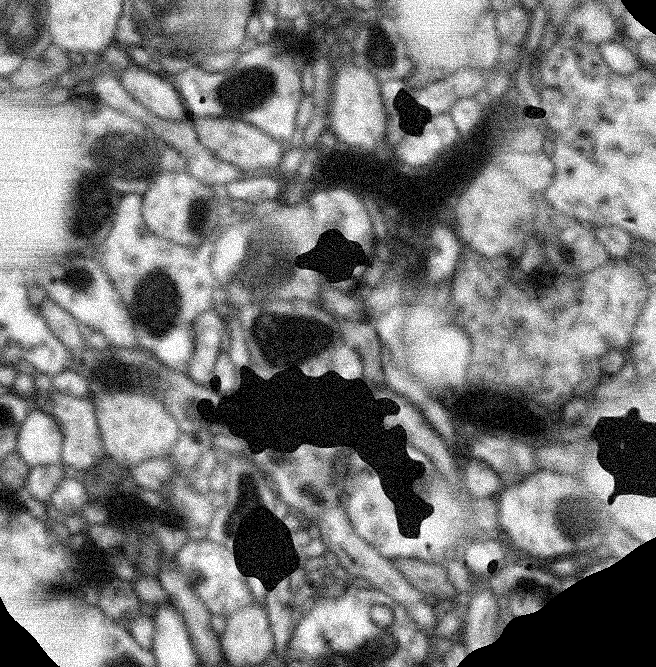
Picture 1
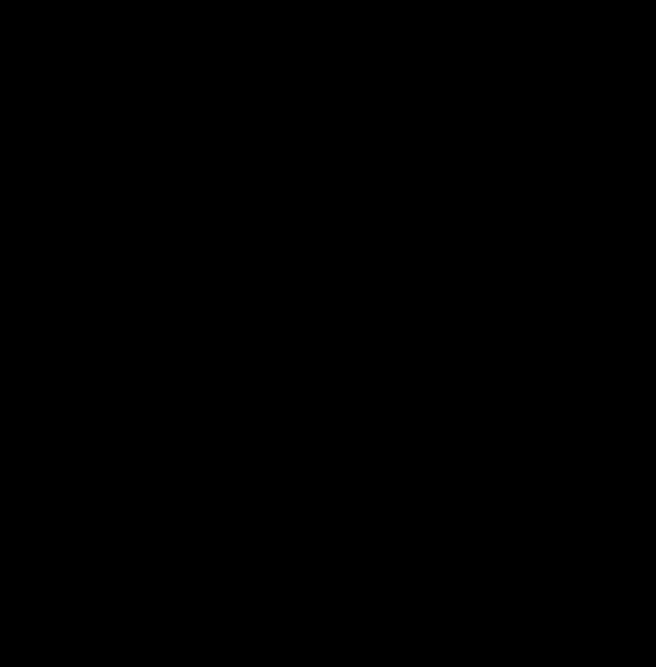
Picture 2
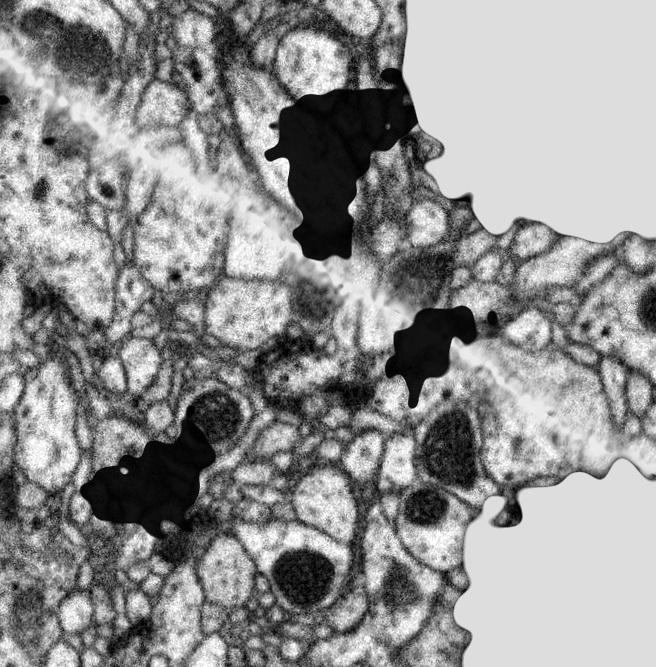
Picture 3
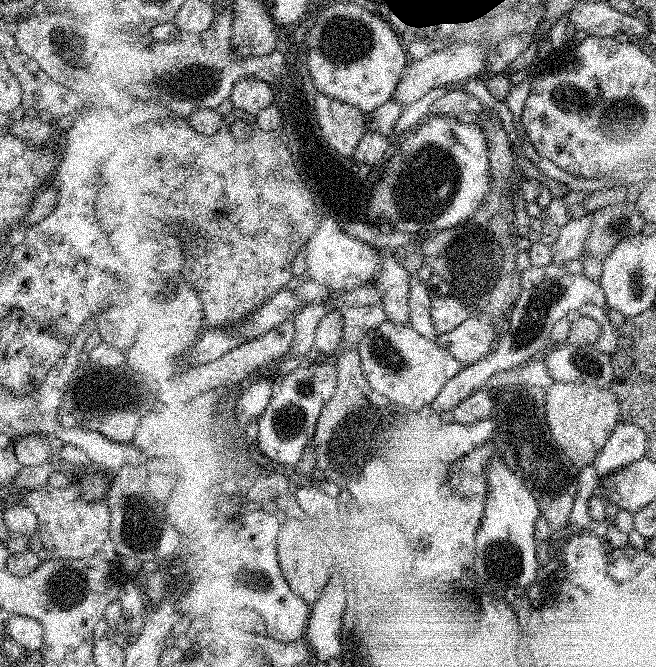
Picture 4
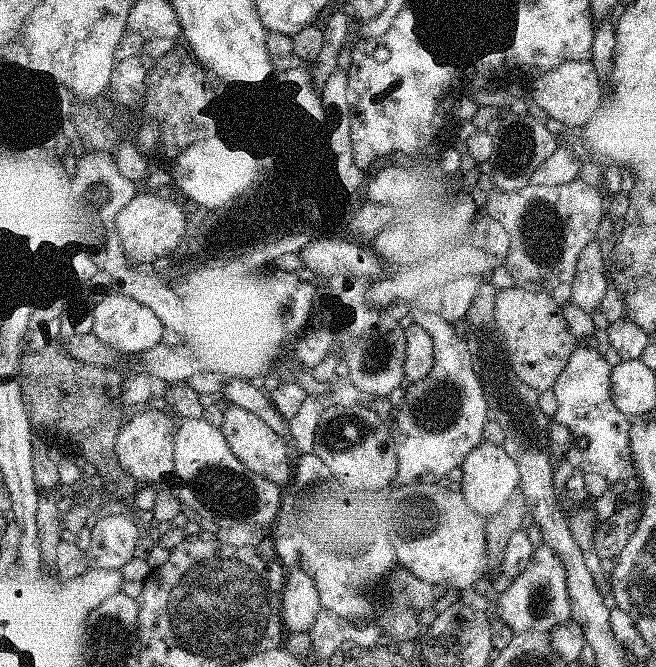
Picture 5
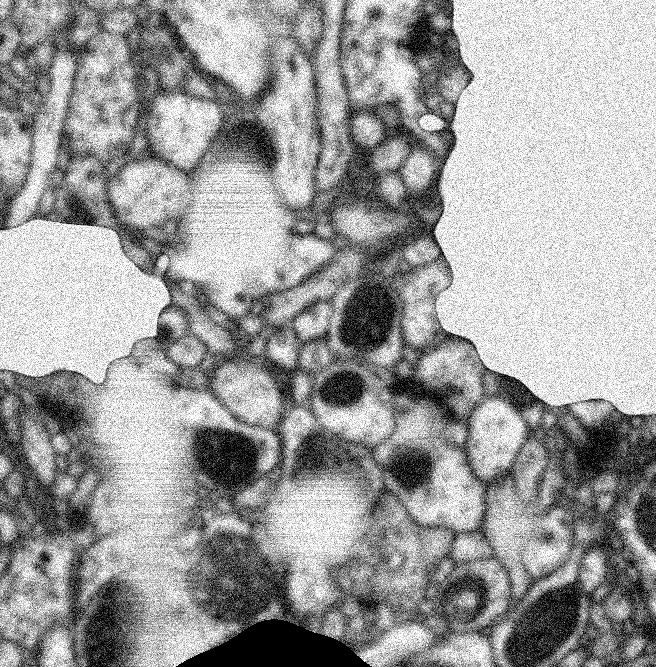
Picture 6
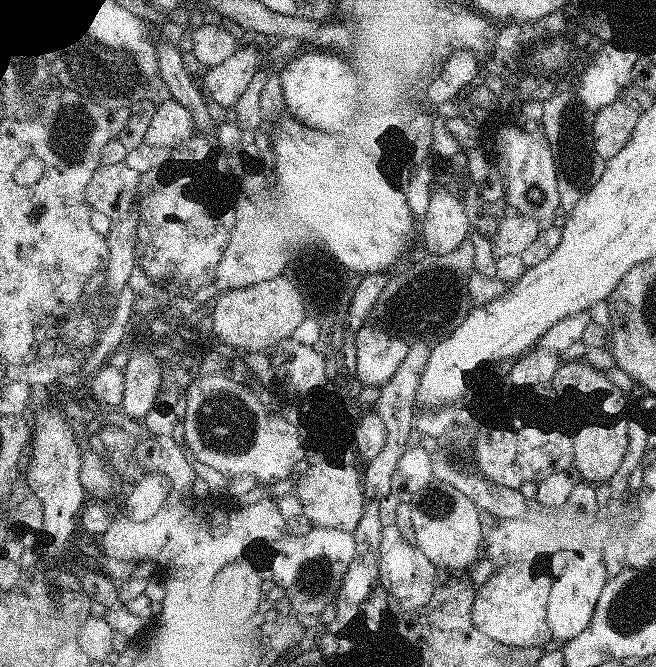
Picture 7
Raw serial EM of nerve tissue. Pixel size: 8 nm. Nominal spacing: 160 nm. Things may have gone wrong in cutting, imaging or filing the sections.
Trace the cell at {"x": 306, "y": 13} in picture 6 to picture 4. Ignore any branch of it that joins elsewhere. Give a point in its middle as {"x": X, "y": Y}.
{"x": 380, "y": 450}

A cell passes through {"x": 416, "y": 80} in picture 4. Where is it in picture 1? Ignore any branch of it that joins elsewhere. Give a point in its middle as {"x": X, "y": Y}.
{"x": 478, "y": 638}

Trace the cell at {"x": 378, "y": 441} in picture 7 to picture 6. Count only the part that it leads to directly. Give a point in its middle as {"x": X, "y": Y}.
{"x": 284, "y": 350}

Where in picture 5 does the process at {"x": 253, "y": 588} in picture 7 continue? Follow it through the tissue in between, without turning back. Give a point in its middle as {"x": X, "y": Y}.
{"x": 147, "y": 446}

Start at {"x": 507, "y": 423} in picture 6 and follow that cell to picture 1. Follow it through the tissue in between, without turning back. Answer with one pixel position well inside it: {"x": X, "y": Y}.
{"x": 80, "y": 288}

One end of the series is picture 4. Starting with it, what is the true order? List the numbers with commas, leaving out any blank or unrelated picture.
4, 1, 5, 6, 3, 7

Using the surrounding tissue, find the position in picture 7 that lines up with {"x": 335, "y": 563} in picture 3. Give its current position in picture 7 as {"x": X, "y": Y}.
{"x": 343, "y": 565}

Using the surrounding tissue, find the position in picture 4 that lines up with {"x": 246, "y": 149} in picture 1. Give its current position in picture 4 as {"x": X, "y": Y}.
{"x": 297, "y": 539}

